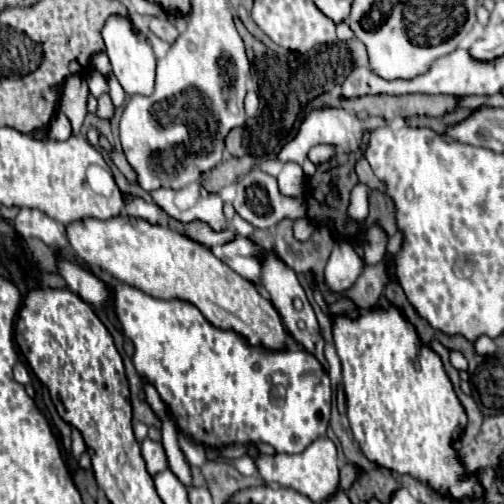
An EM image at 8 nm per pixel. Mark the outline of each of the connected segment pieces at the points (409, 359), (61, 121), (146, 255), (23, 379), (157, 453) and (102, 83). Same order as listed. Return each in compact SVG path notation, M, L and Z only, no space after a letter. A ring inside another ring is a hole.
M391 308L371 310L369 314L361 314L357 320L335 316L333 338L343 366L343 390L351 432L363 454L379 466L427 482L441 494L451 494L453 500L481 498L483 488L479 480L465 476L467 472L451 448L455 432L467 424L463 406L453 392L441 358L419 340L415 328L403 318L403 314L397 308Z
M57 112L49 124L49 138L53 140L67 140L71 136L71 124L63 112Z
M121 214L109 220L85 218L71 222L65 226L65 234L75 256L91 268L99 268L155 298L179 298L191 302L213 326L233 328L235 332L241 332L249 344L285 348L287 332L281 324L281 316L273 312L273 304L259 294L257 286L233 272L223 260L213 256L209 248L193 242L181 232Z
M17 362L15 368L13 368L13 376L19 384L28 384L32 380L32 375L27 365L23 362Z
M145 438L141 442L141 454L151 476L155 476L157 472L161 472L161 468L167 468L165 450L163 450L163 446L159 442L153 442L153 440Z
M92 71L87 78L90 92L98 98L102 93L109 92L108 82L98 71Z

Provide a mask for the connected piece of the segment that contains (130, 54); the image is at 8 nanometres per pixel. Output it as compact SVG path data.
M111 16L105 22L103 40L107 46L107 56L109 56L113 74L119 80L119 84L123 86L125 94L129 94L129 96L135 96L135 94L151 96L153 84L155 84L155 56L153 56L149 40L141 34L133 34L131 28L133 26L129 24L129 20L121 20L121 16Z

